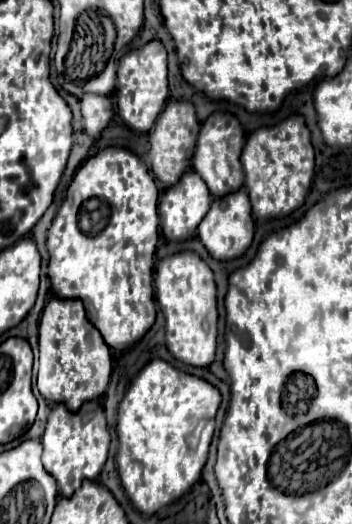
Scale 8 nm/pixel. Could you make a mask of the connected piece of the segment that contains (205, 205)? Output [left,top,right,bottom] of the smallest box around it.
[158,171,212,241]

